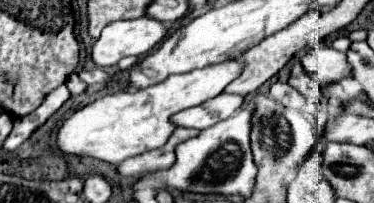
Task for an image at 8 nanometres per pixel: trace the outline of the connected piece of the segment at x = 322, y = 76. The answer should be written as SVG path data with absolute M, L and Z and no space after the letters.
M326 45L314 47L306 55L302 55L302 65L310 75L314 75L314 81L318 81L322 87L332 81L340 81L350 73L346 55Z

